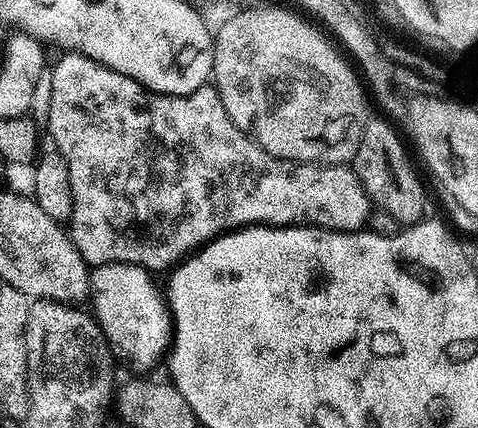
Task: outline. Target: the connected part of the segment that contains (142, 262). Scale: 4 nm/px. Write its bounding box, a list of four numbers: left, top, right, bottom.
[46,51,374,271]

